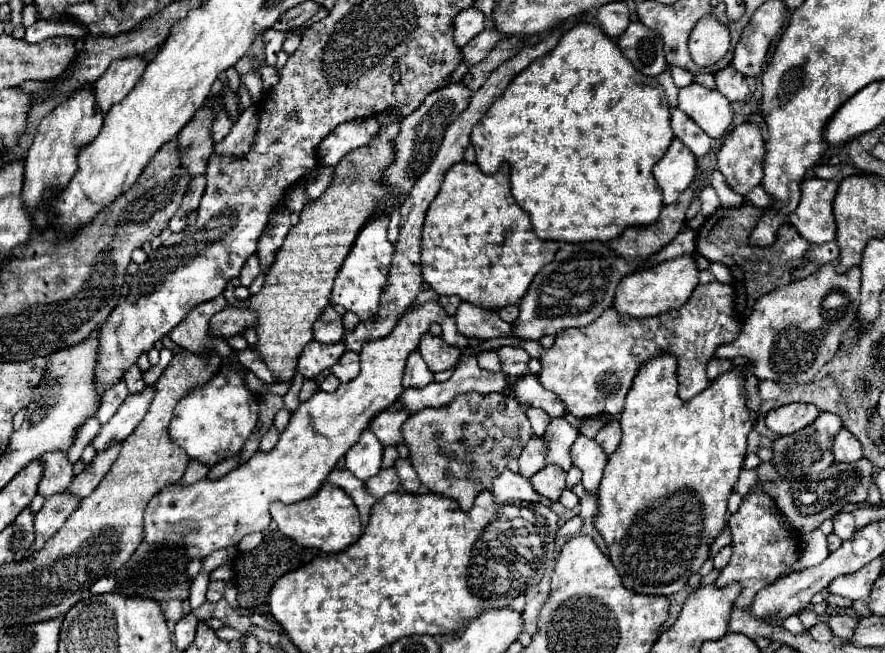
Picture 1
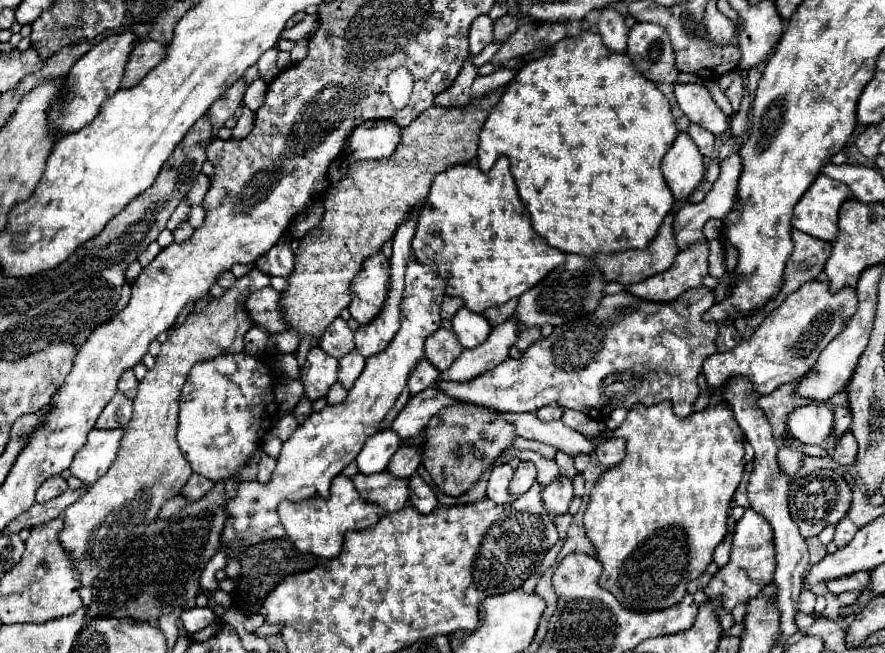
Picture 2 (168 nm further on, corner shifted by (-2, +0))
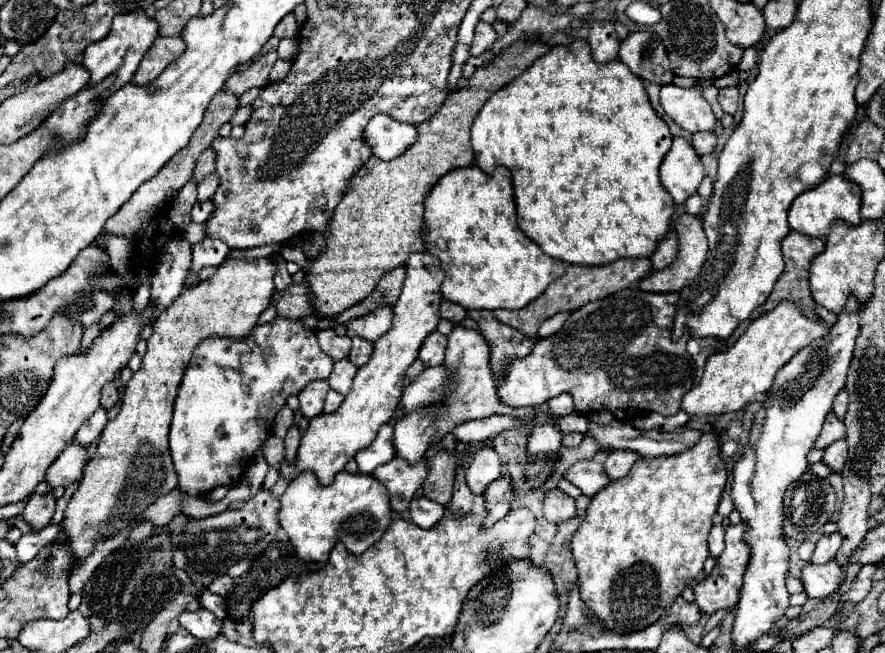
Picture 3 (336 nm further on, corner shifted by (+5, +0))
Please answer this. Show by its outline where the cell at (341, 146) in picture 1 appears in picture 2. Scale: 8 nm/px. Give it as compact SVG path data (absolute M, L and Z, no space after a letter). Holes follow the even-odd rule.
M372 120L358 126L348 138L346 158L350 162L364 158L390 158L400 144L400 126L388 120Z

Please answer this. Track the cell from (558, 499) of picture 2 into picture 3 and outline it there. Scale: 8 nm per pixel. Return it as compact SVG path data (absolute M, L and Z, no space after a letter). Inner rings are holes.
M551 490L545 494L545 500L543 500L543 514L549 522L553 524L559 524L563 520L569 520L577 514L577 508L575 508L575 500L571 496L567 496L565 492L561 490Z

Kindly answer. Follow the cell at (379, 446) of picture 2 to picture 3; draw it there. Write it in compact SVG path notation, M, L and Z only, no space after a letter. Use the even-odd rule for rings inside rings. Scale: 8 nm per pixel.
M393 424L381 426L381 430L379 430L377 438L371 442L371 446L367 446L365 450L359 450L355 454L355 462L359 466L359 472L363 472L363 474L371 474L377 466L381 466L393 458L395 458Z

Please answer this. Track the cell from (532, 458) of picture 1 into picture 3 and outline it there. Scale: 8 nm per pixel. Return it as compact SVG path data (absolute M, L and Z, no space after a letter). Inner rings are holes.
M497 478L497 482L489 484L489 490L485 490L485 502L487 502L487 518L485 526L493 526L497 520L501 520L509 510L513 502L513 486L509 478Z

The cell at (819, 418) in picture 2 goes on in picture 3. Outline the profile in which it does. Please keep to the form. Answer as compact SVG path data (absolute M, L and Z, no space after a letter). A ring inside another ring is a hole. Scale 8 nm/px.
M831 412L825 418L825 424L823 424L823 430L815 442L815 448L827 448L831 442L835 442L839 438L845 438L845 424Z

